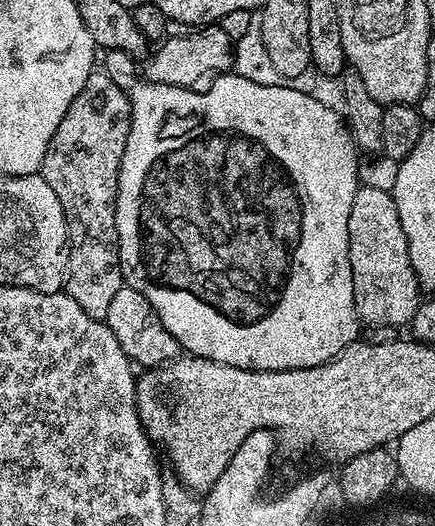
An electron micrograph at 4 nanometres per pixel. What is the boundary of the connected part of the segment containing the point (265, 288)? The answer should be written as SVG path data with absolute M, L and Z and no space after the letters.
M108 50L102 55L101 66L112 80L114 80L122 90L129 92L131 100L131 127L129 128L129 140L125 140L125 156L121 156L121 168L119 169L119 179L117 180L117 200L115 201L115 227L119 237L119 267L123 273L123 281L126 285L137 288L149 304L153 304L153 312L165 324L165 328L177 340L177 344L188 355L205 360L220 362L226 366L236 366L246 370L296 370L297 368L313 368L333 360L342 352L346 346L360 337L361 319L359 313L355 310L355 301L353 300L353 272L349 264L349 212L353 212L353 196L359 191L361 179L359 179L359 161L361 155L355 149L354 142L349 140L351 127L345 124L345 119L338 109L326 106L314 93L306 94L297 91L284 84L282 86L270 87L268 85L255 84L247 80L244 76L234 72L223 74L217 81L210 86L208 90L186 90L177 88L173 84L161 84L160 82L149 82L138 80L137 66L135 70L136 59L132 55L121 52L120 50Z

